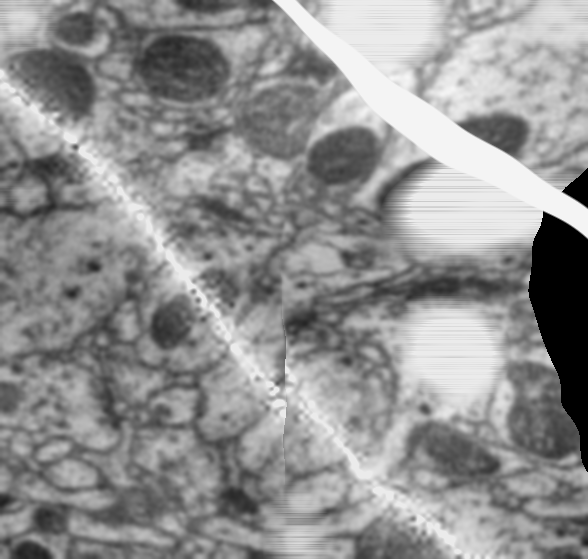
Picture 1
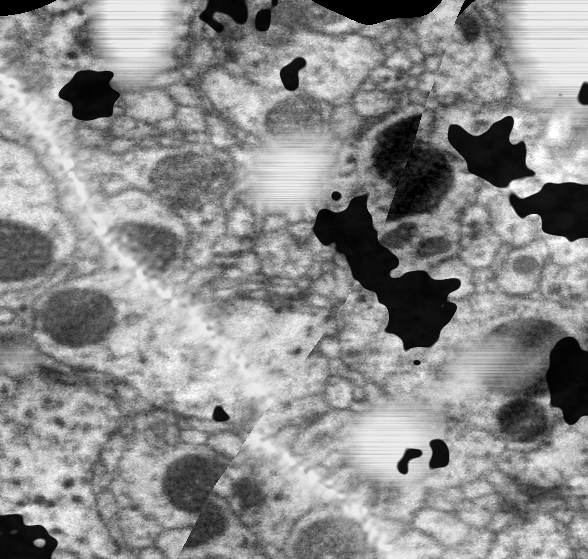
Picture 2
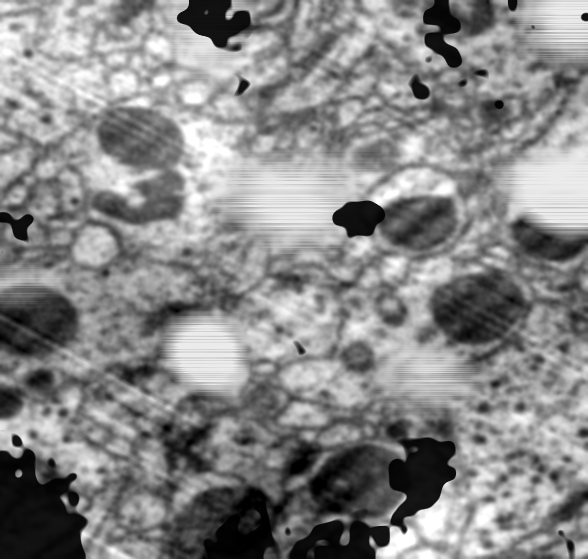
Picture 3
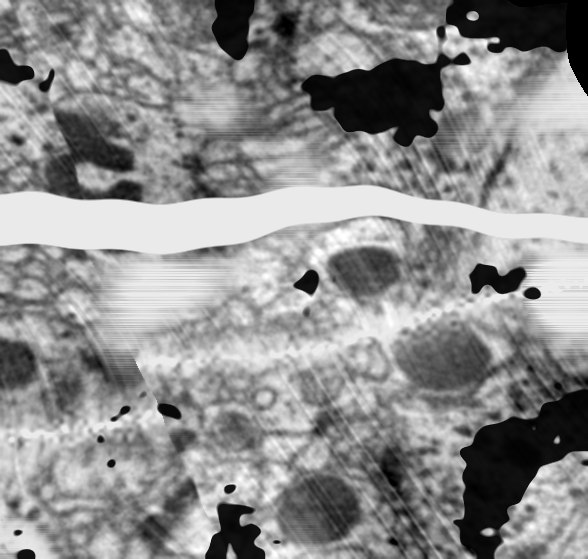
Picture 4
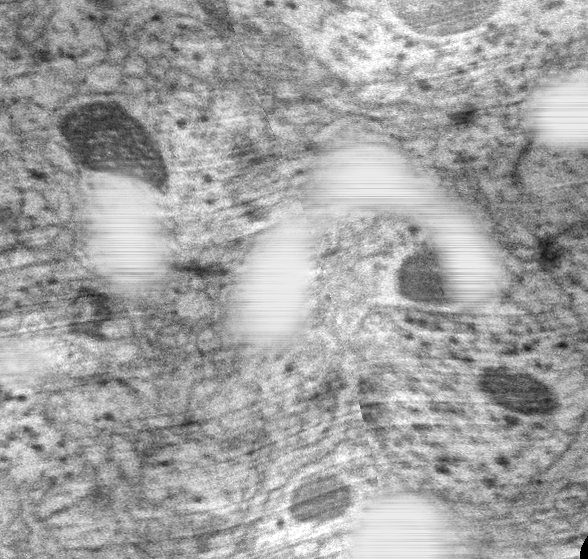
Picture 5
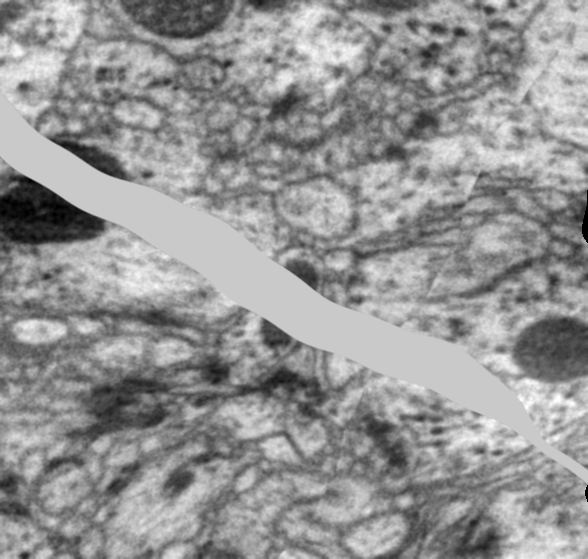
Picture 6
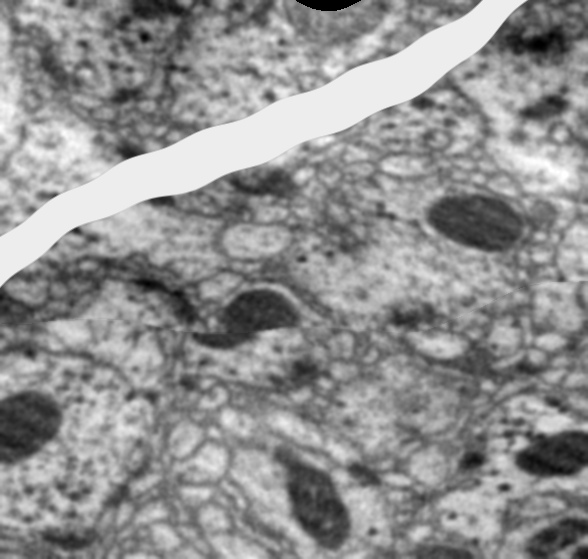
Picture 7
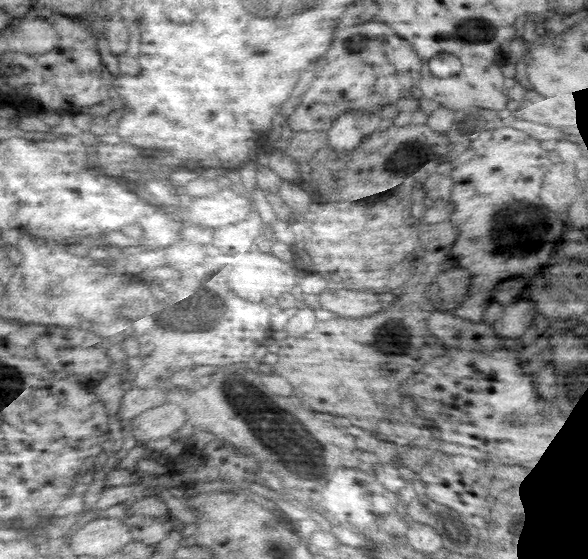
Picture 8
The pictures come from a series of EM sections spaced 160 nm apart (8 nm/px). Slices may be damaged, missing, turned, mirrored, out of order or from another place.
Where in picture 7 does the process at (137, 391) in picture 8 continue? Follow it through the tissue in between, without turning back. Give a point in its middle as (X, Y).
(180, 440)

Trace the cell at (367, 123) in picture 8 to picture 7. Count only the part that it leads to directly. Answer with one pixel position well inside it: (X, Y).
(409, 166)

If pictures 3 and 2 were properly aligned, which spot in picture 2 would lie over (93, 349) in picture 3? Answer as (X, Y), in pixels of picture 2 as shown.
(463, 389)

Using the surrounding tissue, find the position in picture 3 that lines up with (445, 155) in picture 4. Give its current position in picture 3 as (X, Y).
(481, 139)

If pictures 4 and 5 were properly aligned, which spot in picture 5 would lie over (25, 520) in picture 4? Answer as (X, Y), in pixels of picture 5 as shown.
(35, 439)

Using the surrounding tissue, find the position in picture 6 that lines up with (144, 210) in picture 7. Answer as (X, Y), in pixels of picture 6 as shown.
(409, 168)

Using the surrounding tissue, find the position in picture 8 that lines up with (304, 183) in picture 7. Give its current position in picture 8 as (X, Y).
(244, 152)

